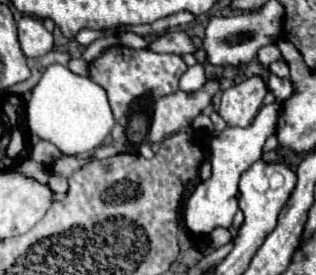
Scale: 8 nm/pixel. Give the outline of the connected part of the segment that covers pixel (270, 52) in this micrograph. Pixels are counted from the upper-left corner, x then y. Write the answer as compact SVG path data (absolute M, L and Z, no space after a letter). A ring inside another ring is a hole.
M268 45L268 47L262 47L260 53L258 53L258 59L264 63L264 65L270 65L274 61L284 61L280 49L276 45Z

